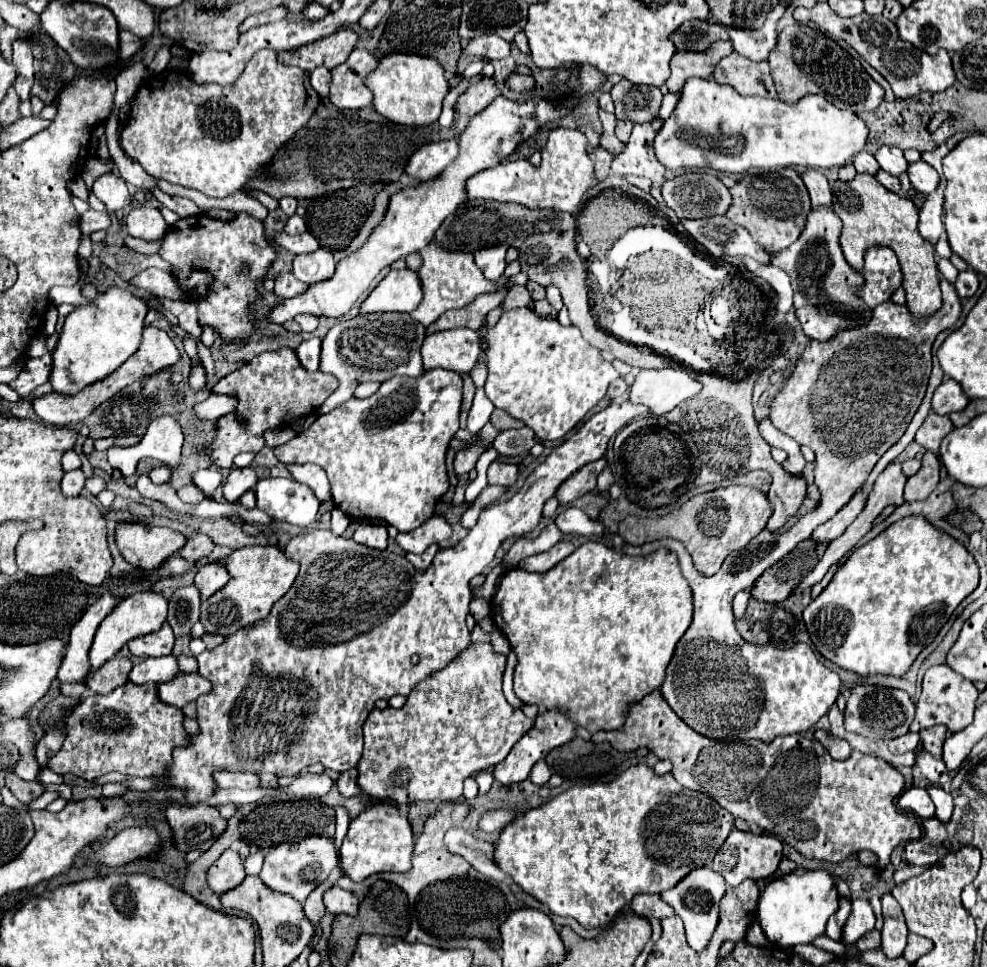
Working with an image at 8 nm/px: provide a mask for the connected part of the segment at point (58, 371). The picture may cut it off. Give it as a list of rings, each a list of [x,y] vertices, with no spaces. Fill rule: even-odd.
[[[110,287],[98,293],[90,305],[78,305],[64,321],[60,341],[52,353],[52,387],[58,393],[78,393],[90,381],[116,371],[130,355],[136,353],[140,345],[140,335],[144,329],[144,317],[150,305],[144,297],[138,297],[122,287]]]

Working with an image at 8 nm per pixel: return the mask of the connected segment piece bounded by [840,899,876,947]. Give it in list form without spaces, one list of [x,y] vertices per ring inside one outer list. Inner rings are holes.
[[[854,899],[852,901],[852,913],[844,925],[840,943],[844,943],[846,947],[856,945],[856,941],[860,937],[864,937],[868,931],[874,929],[874,921],[876,921],[874,911],[872,911],[868,899]]]

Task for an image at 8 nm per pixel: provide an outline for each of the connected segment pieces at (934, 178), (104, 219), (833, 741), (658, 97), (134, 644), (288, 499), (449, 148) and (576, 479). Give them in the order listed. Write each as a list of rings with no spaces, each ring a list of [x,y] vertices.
[[[916,161],[908,165],[908,177],[912,181],[912,187],[924,195],[932,193],[938,187],[938,173],[926,163],[926,161]]]
[[[90,209],[80,217],[80,227],[82,227],[82,233],[94,233],[98,229],[108,229],[110,217],[108,217],[108,213],[100,213],[100,211]]]
[[[818,729],[818,731],[814,731],[814,739],[818,739],[828,751],[830,751],[830,755],[832,755],[832,759],[846,759],[846,757],[850,757],[850,743],[848,741],[844,741],[844,739],[838,739],[838,737],[832,737],[828,731],[822,731],[822,729]]]
[[[626,79],[616,83],[610,95],[616,105],[616,119],[630,123],[654,121],[662,103],[662,93],[658,87],[634,85]]]
[[[166,623],[158,633],[136,637],[128,643],[128,649],[134,657],[162,657],[170,655],[174,647],[174,633],[172,627]]]
[[[262,477],[256,483],[258,509],[268,513],[276,521],[292,525],[312,525],[316,521],[320,501],[314,491],[286,477]]]
[[[458,137],[430,143],[430,145],[422,145],[414,153],[414,157],[410,157],[410,161],[406,165],[406,173],[412,177],[418,177],[420,181],[436,177],[456,159],[458,151],[460,151],[460,139]]]
[[[598,459],[594,463],[584,465],[576,473],[572,473],[572,477],[566,479],[556,491],[556,499],[560,501],[560,505],[568,505],[568,503],[580,499],[582,495],[590,493],[592,489],[596,489],[596,477],[604,469],[604,465],[606,465],[606,461]]]

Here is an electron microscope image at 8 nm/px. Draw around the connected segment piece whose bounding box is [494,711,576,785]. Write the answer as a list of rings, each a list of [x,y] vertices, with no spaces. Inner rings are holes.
[[[542,711],[536,721],[534,727],[530,729],[530,733],[526,733],[526,737],[522,737],[522,741],[518,741],[518,745],[514,745],[514,749],[508,753],[506,761],[502,761],[502,765],[498,765],[494,769],[494,779],[502,785],[510,785],[510,783],[520,783],[524,779],[528,779],[532,767],[536,761],[544,759],[548,755],[548,751],[552,751],[558,745],[564,745],[566,741],[570,741],[574,737],[574,729],[576,725],[572,725],[572,721],[568,717],[564,717],[558,711]]]

